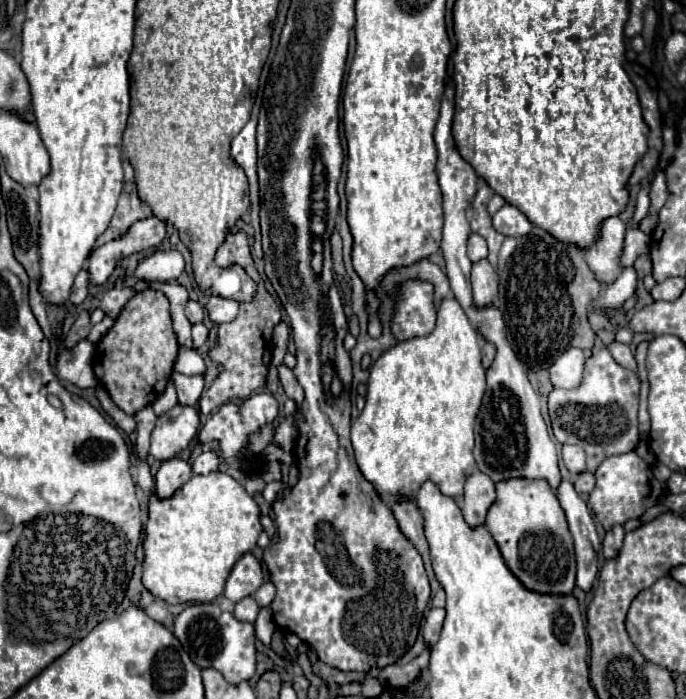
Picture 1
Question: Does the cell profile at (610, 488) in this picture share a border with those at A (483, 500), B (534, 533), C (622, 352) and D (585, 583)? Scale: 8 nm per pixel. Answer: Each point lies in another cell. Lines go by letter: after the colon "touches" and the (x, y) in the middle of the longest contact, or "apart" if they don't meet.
A: apart
B: apart
C: apart
D: touches (590, 511)

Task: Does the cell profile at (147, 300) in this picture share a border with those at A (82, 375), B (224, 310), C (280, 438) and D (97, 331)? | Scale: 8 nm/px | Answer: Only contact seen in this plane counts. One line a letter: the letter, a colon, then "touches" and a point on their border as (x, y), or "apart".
A: touches (92, 366)
B: apart
C: apart
D: touches (106, 332)

